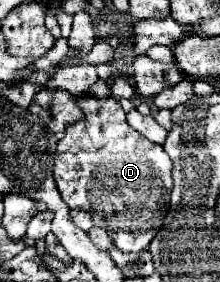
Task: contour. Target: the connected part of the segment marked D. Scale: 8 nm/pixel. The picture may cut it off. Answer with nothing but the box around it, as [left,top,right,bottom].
[54,95,172,253]

